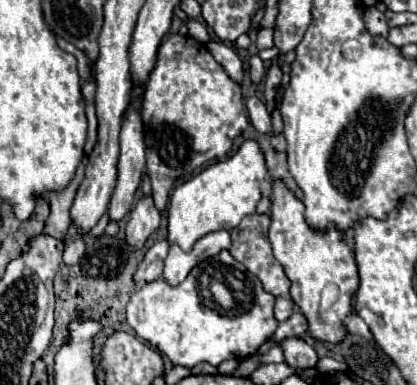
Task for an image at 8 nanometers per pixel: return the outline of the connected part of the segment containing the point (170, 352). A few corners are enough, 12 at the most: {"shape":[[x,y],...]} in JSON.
{"shape":[[245,274],[235,310],[197,278],[131,294],[127,322],[173,364],[247,358],[277,330],[275,298]]}

